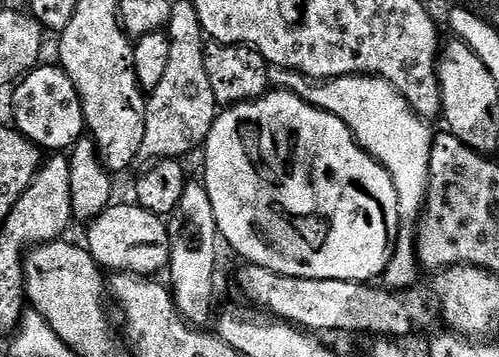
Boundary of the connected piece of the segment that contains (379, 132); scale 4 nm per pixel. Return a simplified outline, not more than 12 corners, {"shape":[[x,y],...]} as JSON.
{"shape":[[270,66],[271,87],[334,114],[398,190],[382,282],[411,289],[431,127],[380,77],[316,83]]}

